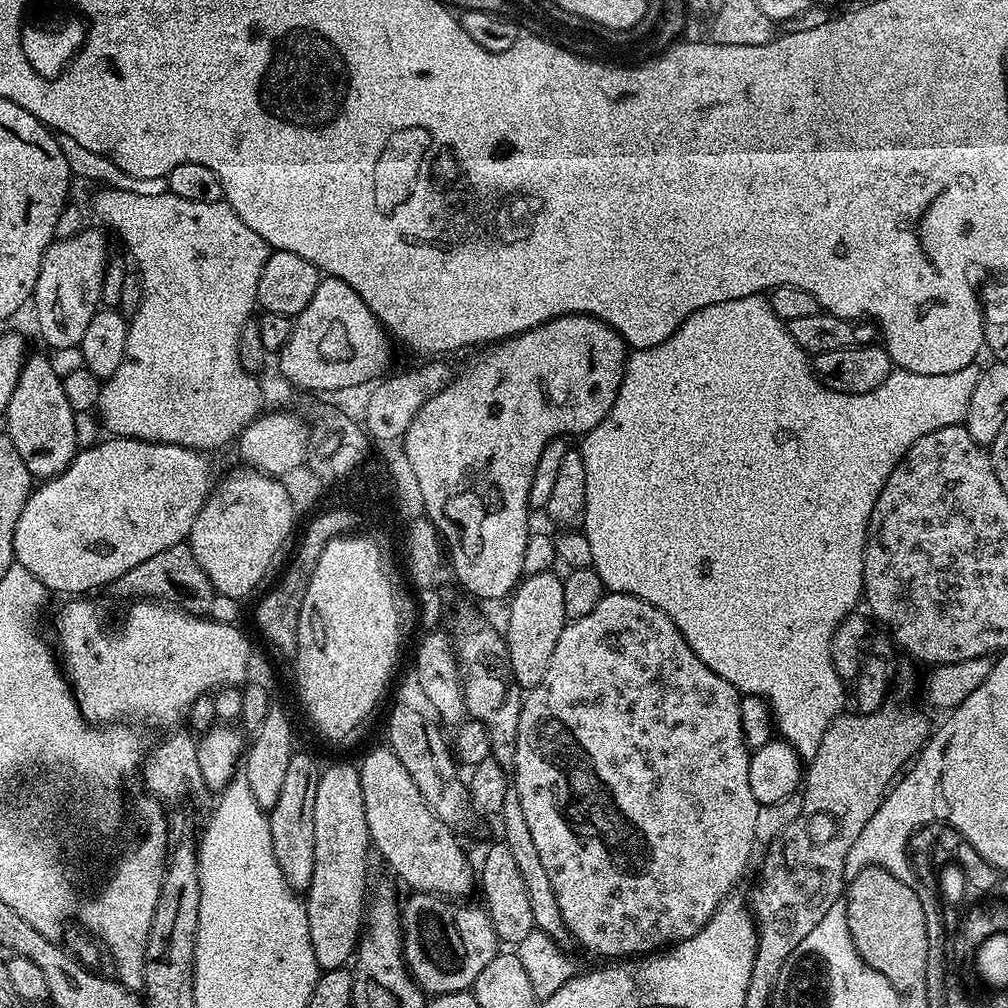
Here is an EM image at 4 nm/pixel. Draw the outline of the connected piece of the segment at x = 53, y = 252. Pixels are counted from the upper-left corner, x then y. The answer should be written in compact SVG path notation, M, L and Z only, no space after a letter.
M85 227L83 232L65 240L53 239L42 258L34 305L40 336L48 343L49 349L77 347L82 342L82 334L86 334L86 326L90 326L90 318L94 318L101 307L102 278L110 249L107 238L99 232L99 227L96 228Z

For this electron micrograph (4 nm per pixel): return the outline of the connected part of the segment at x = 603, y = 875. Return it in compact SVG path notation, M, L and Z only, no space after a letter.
M621 592L605 594L586 618L569 620L562 634L558 634L558 646L554 646L546 678L530 689L520 706L514 790L522 802L535 849L554 888L567 931L576 935L582 947L608 956L604 958L632 958L680 944L686 938L694 938L694 934L710 922L720 903L737 891L736 883L743 878L752 860L752 847L758 844L755 823L761 805L761 801L754 798L754 790L750 790L750 749L742 734L740 697L736 687L714 674L714 670L690 650L686 638L682 638L678 626L670 622L665 612L637 596Z

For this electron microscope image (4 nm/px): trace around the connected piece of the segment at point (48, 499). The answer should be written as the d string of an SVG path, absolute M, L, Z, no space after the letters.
M104 438L93 448L85 448L77 451L76 456L70 462L65 472L60 472L52 479L43 481L29 496L26 506L22 510L22 518L18 518L18 526L14 526L14 554L15 563L21 564L38 582L42 582L49 593L65 592L68 598L76 598L81 594L88 594L91 588L110 586L138 562L146 562L146 558L154 558L154 554L162 554L162 550L170 550L170 546L178 546L185 543L192 533L192 527L196 516L202 510L205 500L208 499L213 487L212 468L207 464L205 457L197 452L195 448L186 446L174 446L173 444L155 444L149 440L126 440L123 438Z

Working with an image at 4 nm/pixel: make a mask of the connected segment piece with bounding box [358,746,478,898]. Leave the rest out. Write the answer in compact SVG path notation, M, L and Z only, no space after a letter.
M387 746L376 748L364 756L364 761L359 761L360 777L362 778L362 794L366 802L366 826L368 827L368 838L373 849L380 851L380 856L400 875L404 884L409 884L412 892L430 892L445 898L468 898L478 884L478 872L468 861L462 845L456 841L457 833L449 828L434 810L422 798L418 786L414 786L414 778L398 762L398 758Z

